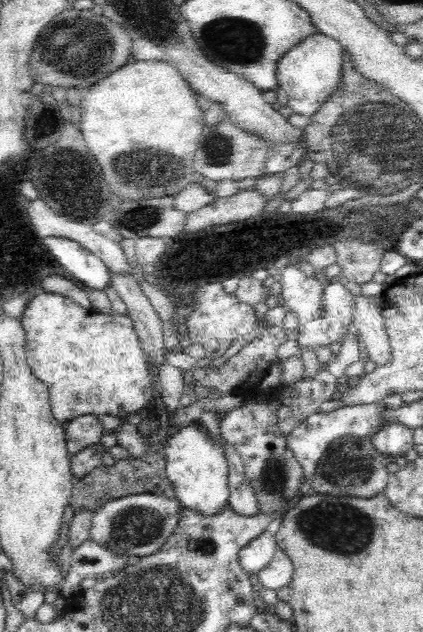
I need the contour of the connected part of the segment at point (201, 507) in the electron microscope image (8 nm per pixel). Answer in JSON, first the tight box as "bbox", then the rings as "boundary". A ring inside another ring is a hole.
{"bbox":[165,422,231,516],"boundary":[[[192,422],[167,438],[165,454],[166,473],[181,507],[199,512],[201,516],[219,516],[222,508],[230,504],[231,488],[227,479],[229,465],[218,441],[203,425]]]}

